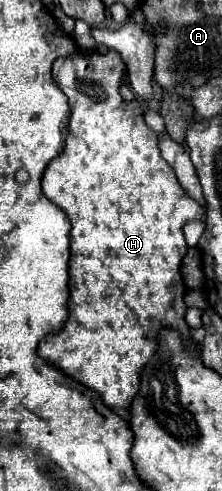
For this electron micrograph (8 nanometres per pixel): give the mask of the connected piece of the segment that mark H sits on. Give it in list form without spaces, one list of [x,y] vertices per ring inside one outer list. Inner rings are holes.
[[[109,50],[107,54],[101,54],[101,52],[91,52],[91,54],[75,52],[75,54],[67,56],[67,58],[59,58],[53,64],[53,80],[57,82],[57,86],[69,98],[71,120],[69,120],[69,132],[67,132],[67,140],[65,140],[63,152],[47,164],[43,176],[41,176],[41,190],[43,190],[43,194],[55,206],[59,206],[61,210],[69,212],[69,222],[71,222],[69,252],[71,252],[71,258],[69,258],[69,320],[65,324],[65,330],[61,330],[61,332],[55,335],[47,336],[40,342],[38,355],[49,362],[51,366],[55,366],[57,370],[61,370],[63,374],[67,374],[69,378],[73,378],[75,382],[83,384],[89,390],[95,390],[101,396],[101,400],[105,402],[105,406],[109,406],[113,410],[121,410],[121,408],[127,410],[127,406],[131,406],[131,398],[139,392],[139,374],[141,374],[143,366],[151,360],[151,354],[155,352],[153,346],[157,346],[157,332],[163,326],[171,326],[171,328],[183,332],[185,340],[191,340],[189,326],[183,320],[187,306],[183,302],[185,286],[183,286],[183,280],[181,280],[181,274],[179,274],[181,260],[187,254],[187,244],[185,244],[185,238],[183,238],[183,226],[187,222],[191,222],[191,220],[203,220],[205,218],[205,208],[197,200],[193,200],[181,188],[181,184],[175,178],[173,168],[161,158],[161,152],[159,152],[159,146],[157,146],[157,134],[143,120],[145,108],[143,108],[141,100],[135,98],[131,102],[125,102],[121,98],[119,84],[123,82],[123,78],[125,78],[125,64],[123,64],[121,56],[117,52],[113,52],[113,50]]]

